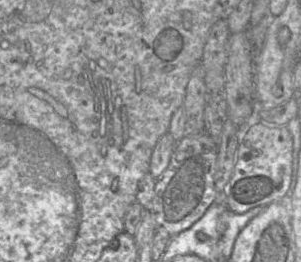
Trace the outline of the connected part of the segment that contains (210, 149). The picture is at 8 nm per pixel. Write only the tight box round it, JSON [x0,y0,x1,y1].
[150,132,218,237]

